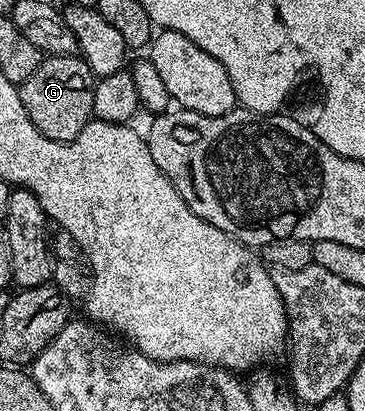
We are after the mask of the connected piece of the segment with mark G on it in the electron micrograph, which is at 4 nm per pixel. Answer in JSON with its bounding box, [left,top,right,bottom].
[20,56,95,142]

